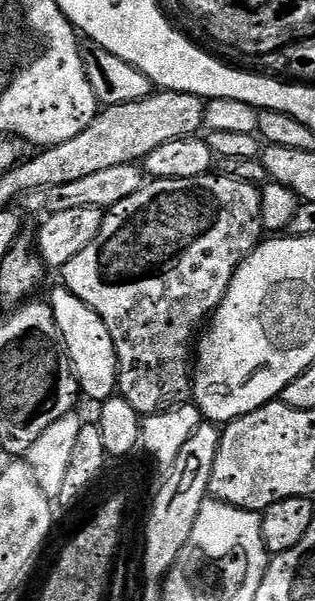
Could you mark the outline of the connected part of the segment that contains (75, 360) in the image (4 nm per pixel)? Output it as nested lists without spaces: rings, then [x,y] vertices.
[[[57,287],[50,296],[50,304],[54,311],[54,319],[58,331],[64,340],[64,350],[68,352],[68,358],[72,369],[76,372],[76,378],[80,384],[81,394],[95,403],[103,403],[117,392],[120,384],[120,372],[118,371],[118,355],[114,351],[114,339],[110,339],[110,331],[106,331],[106,323],[82,299],[78,299],[73,293],[63,287]]]

